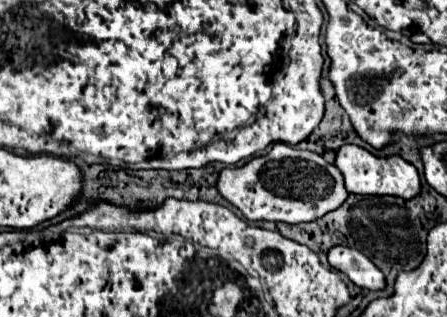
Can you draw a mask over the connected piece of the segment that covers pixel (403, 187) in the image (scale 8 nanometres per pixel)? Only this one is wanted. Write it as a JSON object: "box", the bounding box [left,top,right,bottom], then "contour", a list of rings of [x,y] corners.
{"box":[335,144,421,200],"contour":[[[345,144],[339,150],[339,156],[335,160],[335,166],[343,172],[347,190],[353,194],[367,194],[367,196],[399,196],[403,200],[411,200],[421,192],[421,180],[419,174],[415,170],[415,166],[411,166],[409,162],[405,162],[399,156],[393,158],[377,158],[371,152],[353,146],[353,144]]]}

